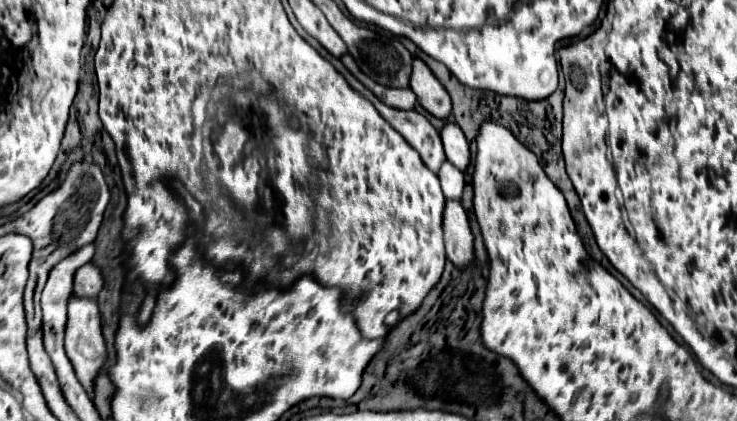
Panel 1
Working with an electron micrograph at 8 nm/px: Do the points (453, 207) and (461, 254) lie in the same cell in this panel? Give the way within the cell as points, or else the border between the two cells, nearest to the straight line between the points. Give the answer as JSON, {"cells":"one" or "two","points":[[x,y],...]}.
{"cells":"one","points":[[460,231]]}

